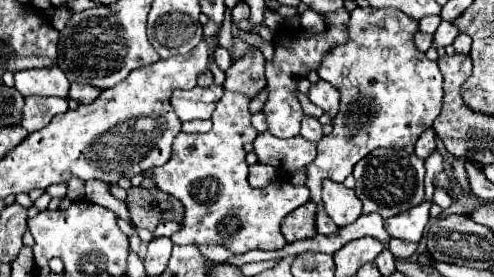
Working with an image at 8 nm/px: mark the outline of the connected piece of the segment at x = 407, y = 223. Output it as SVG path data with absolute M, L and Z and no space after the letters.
M423 201L417 207L411 207L409 211L387 219L385 221L387 233L395 239L417 243L423 237L423 229L429 221L429 209L431 209L431 201Z

